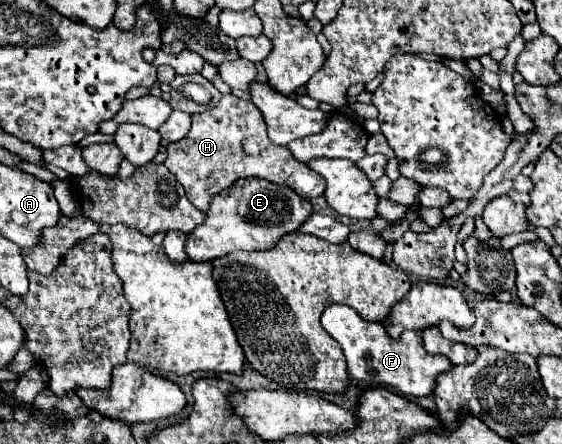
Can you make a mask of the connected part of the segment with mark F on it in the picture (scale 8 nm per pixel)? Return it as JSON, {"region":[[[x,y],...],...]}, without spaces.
{"region":[[[331,304],[325,308],[321,326],[341,344],[347,358],[347,370],[353,380],[361,380],[365,384],[381,384],[393,388],[401,396],[431,396],[437,386],[437,378],[449,372],[453,366],[447,356],[431,356],[423,348],[423,340],[417,332],[405,332],[399,340],[391,340],[381,322],[369,322],[349,306]]]}

